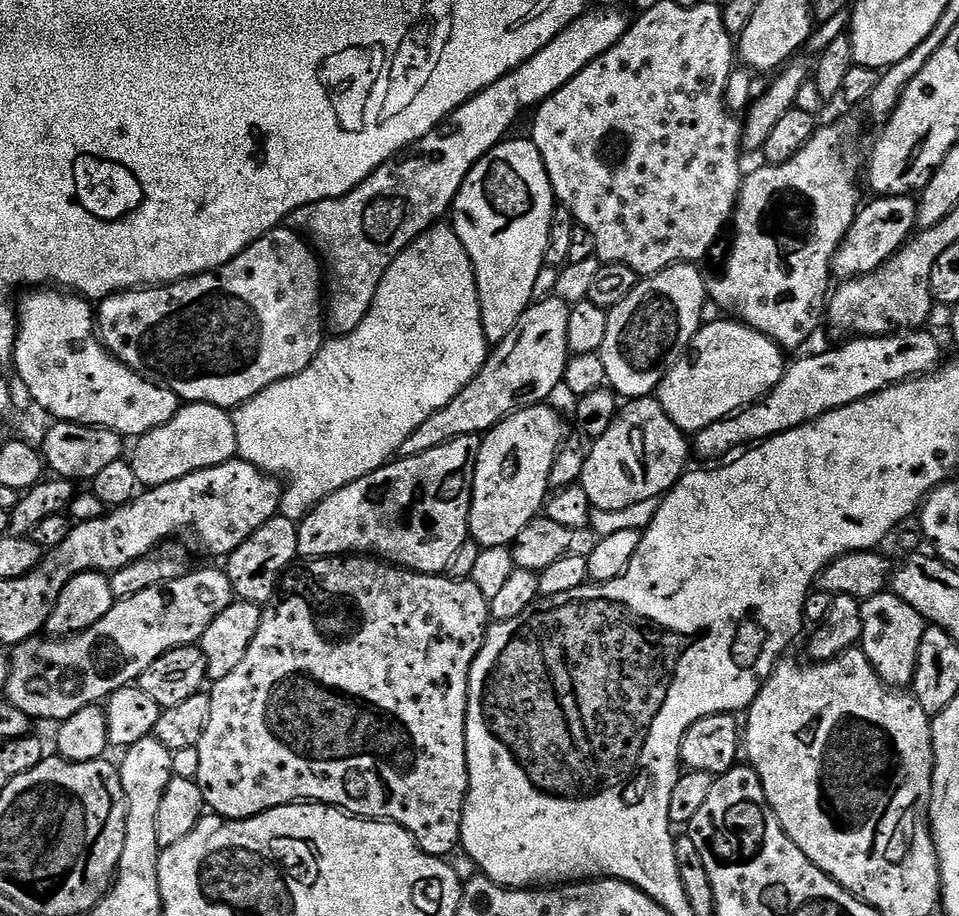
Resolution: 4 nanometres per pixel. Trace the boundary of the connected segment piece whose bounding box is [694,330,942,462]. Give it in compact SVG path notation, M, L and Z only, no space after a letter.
M913 330L890 336L861 336L849 339L852 341L841 348L832 348L817 356L804 356L793 364L791 361L785 367L782 382L778 382L770 394L749 408L741 408L733 416L714 422L706 426L706 430L695 433L695 455L697 452L702 459L712 460L708 462L719 461L724 458L719 456L727 452L735 453L753 442L769 440L771 436L794 430L830 410L850 406L850 402L858 402L870 394L900 384L903 380L928 375L942 360L940 344L931 335L935 336L928 330Z

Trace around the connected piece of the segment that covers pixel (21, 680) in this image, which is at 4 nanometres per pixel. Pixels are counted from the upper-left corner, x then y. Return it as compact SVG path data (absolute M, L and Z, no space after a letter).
M200 568L197 572L196 569L189 571L188 575L177 580L159 584L157 588L142 590L142 594L134 594L125 600L117 600L112 605L110 614L106 614L106 618L94 622L94 626L90 626L78 634L63 638L45 638L43 635L37 634L32 639L24 640L20 644L17 644L15 648L11 649L10 659L12 665L10 666L10 678L8 679L6 698L11 704L18 706L18 710L22 710L27 716L31 716L33 721L56 720L55 722L63 722L69 720L74 714L78 714L78 710L90 708L107 701L108 697L114 695L119 688L135 685L139 681L142 670L146 670L146 666L150 666L150 662L154 662L154 658L162 658L162 654L166 654L172 648L184 648L188 644L196 644L202 638L206 626L210 626L210 622L214 622L216 615L222 610L226 610L226 606L230 606L233 599L232 587L230 586L230 578L228 577L227 571L220 569L219 572L216 568Z

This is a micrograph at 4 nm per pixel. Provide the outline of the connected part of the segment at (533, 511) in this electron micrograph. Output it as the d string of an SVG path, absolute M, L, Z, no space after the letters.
M547 403L535 404L529 408L519 408L504 420L499 420L493 428L483 433L480 449L476 455L476 469L472 479L472 505L468 515L468 534L481 549L509 546L516 541L518 534L526 530L529 522L537 519L550 495L550 466L560 445L565 441L564 424L554 409Z

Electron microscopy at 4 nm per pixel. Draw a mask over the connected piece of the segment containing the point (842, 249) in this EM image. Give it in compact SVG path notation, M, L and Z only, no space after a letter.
M911 195L876 196L867 204L868 201L857 211L846 238L838 246L836 257L832 260L832 274L837 281L855 280L857 276L865 276L874 270L878 270L887 260L891 260L908 243L913 233L917 231L916 200Z

